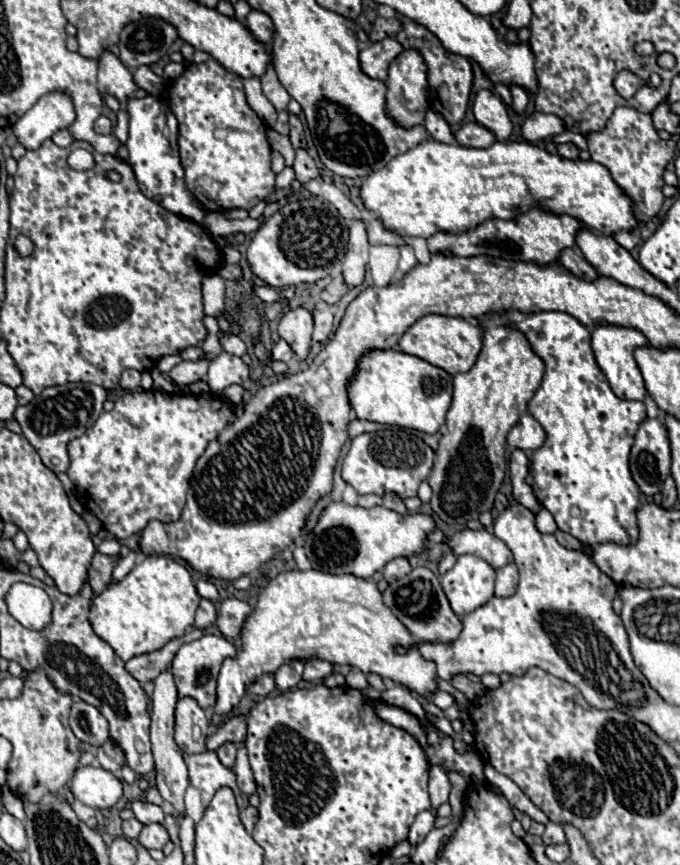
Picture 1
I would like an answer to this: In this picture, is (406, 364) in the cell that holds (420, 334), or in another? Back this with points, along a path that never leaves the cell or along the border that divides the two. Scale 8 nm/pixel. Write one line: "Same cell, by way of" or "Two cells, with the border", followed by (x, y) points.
Two cells, with the border (398, 349), (408, 353), (408, 355), (415, 355), (436, 367), (440, 367), (440, 369), (444, 369), (451, 376)

